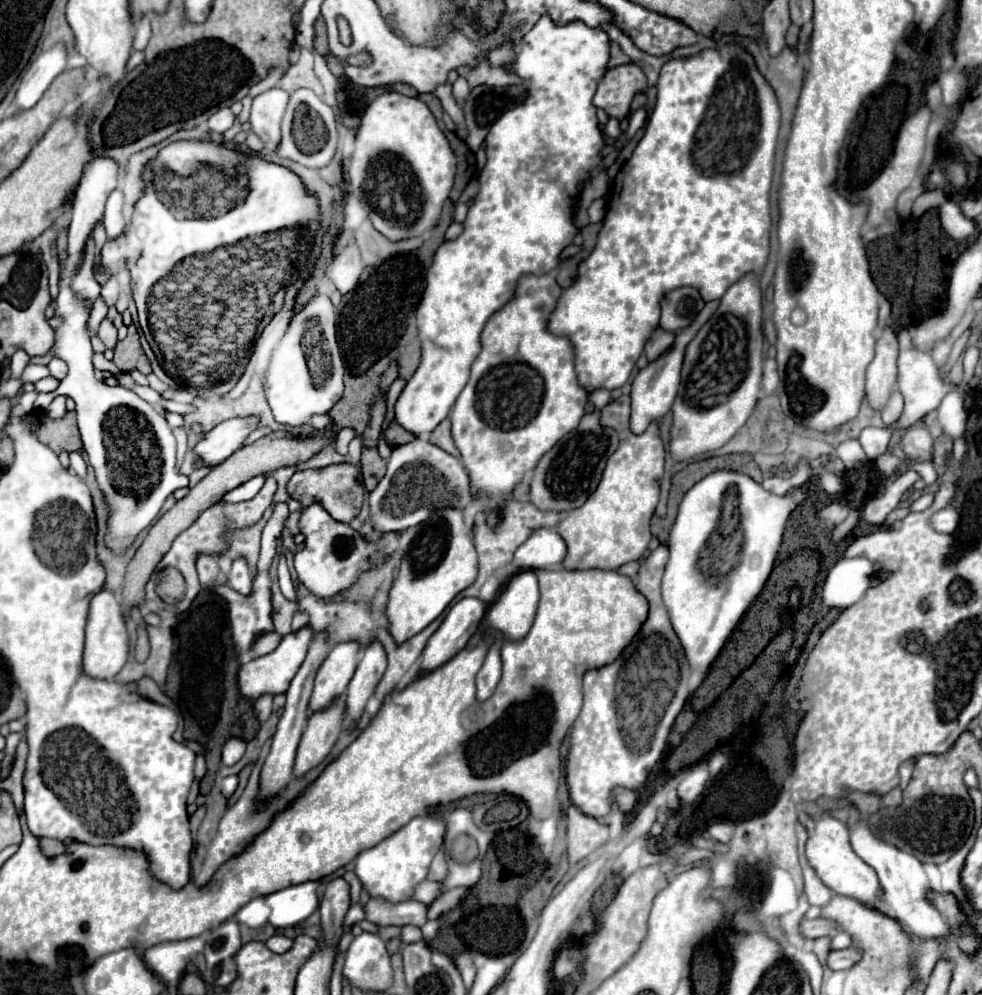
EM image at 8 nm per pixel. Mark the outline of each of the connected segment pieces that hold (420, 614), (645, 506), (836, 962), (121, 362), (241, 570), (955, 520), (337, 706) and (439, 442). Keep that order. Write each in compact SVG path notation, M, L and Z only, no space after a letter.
M439 508L419 524L417 536L411 540L399 574L389 590L385 616L389 620L389 634L397 644L427 628L449 602L471 586L477 578L477 552L473 544L473 528L465 526L461 508Z
M621 396L603 408L601 420L619 432L619 448L607 462L599 488L581 508L571 510L555 526L567 544L567 556L563 560L565 570L615 570L627 562L641 560L647 552L651 540L649 522L659 502L665 448L659 440L659 424L651 424L651 428L647 428L641 436L635 436L629 430L629 410L629 396Z
M855 948L835 950L835 952L829 952L827 966L831 970L845 970L845 968L851 968L851 964L855 964L855 960L859 960L859 952L855 952Z
M129 326L129 334L125 340L119 340L113 348L115 358L113 362L121 368L121 372L129 372L135 368L135 326Z
M235 560L229 572L229 586L239 594L247 596L251 592L251 584L253 584L253 578L247 572L247 564L243 564L243 560Z
M947 506L935 514L931 514L931 526L933 530L939 530L939 532L955 532L959 524L959 514L955 512L955 508Z
M335 702L331 708L323 712L315 712L307 720L307 730L299 742L297 758L293 766L293 774L299 778L307 770L315 768L323 762L323 758L331 752L341 728L343 728L343 702Z
M445 418L445 420L429 434L427 440L429 440L431 444L443 448L445 452L451 452L453 456L459 456L459 450L455 448L455 444L453 444L453 440L451 440L451 422L449 422L449 418Z

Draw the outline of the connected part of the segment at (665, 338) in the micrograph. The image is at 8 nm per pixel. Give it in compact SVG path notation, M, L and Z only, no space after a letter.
M655 330L655 334L651 336L651 340L645 346L645 356L649 362L657 360L659 356L663 356L671 346L675 344L675 334L673 332L659 332Z

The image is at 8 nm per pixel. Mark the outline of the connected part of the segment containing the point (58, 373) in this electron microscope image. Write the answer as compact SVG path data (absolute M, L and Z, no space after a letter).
M53 358L53 360L47 364L47 368L51 370L51 376L55 376L57 380L63 380L63 378L67 376L68 366L66 362L59 360L59 358Z

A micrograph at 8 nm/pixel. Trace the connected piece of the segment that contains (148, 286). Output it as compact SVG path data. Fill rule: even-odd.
M173 142L165 146L165 150L161 150L159 156L145 168L143 182L145 182L145 196L135 204L131 230L103 246L101 262L107 268L107 272L95 274L95 278L99 284L103 284L109 274L117 272L119 264L129 268L139 325L157 360L162 362L162 354L149 328L147 310L147 300L155 280L159 280L159 276L167 276L167 272L171 272L171 268L175 268L175 264L179 264L183 256L191 256L191 252L213 252L215 248L219 248L219 244L235 244L235 240L275 232L277 228L295 228L297 224L305 224L309 220L317 224L319 202L313 194L305 192L301 178L293 174L289 168L265 162L263 158L253 154L243 156L215 142Z

